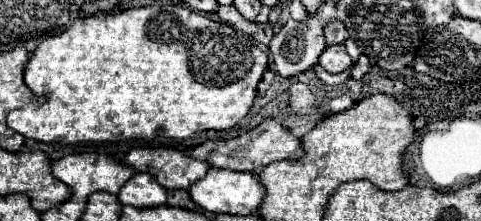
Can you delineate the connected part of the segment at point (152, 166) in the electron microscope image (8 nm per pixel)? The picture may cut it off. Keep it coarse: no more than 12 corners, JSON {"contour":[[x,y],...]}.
{"contour":[[174,147],[132,149],[122,159],[166,189],[188,189],[210,163]]}

